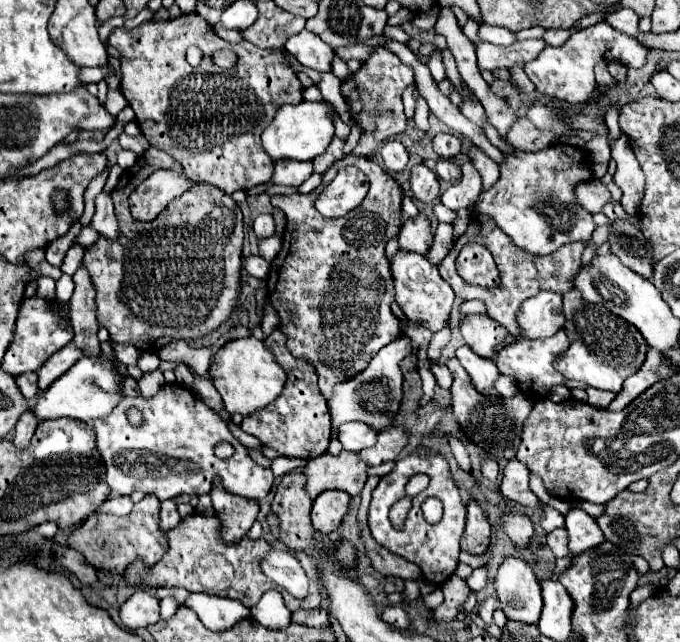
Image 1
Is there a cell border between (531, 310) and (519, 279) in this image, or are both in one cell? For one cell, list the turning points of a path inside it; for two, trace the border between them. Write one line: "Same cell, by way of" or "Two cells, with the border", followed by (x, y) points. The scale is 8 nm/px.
Two cells, with the border (510, 337), (519, 336), (516, 313), (519, 312), (520, 305), (525, 300), (535, 297), (542, 291), (563, 294)

